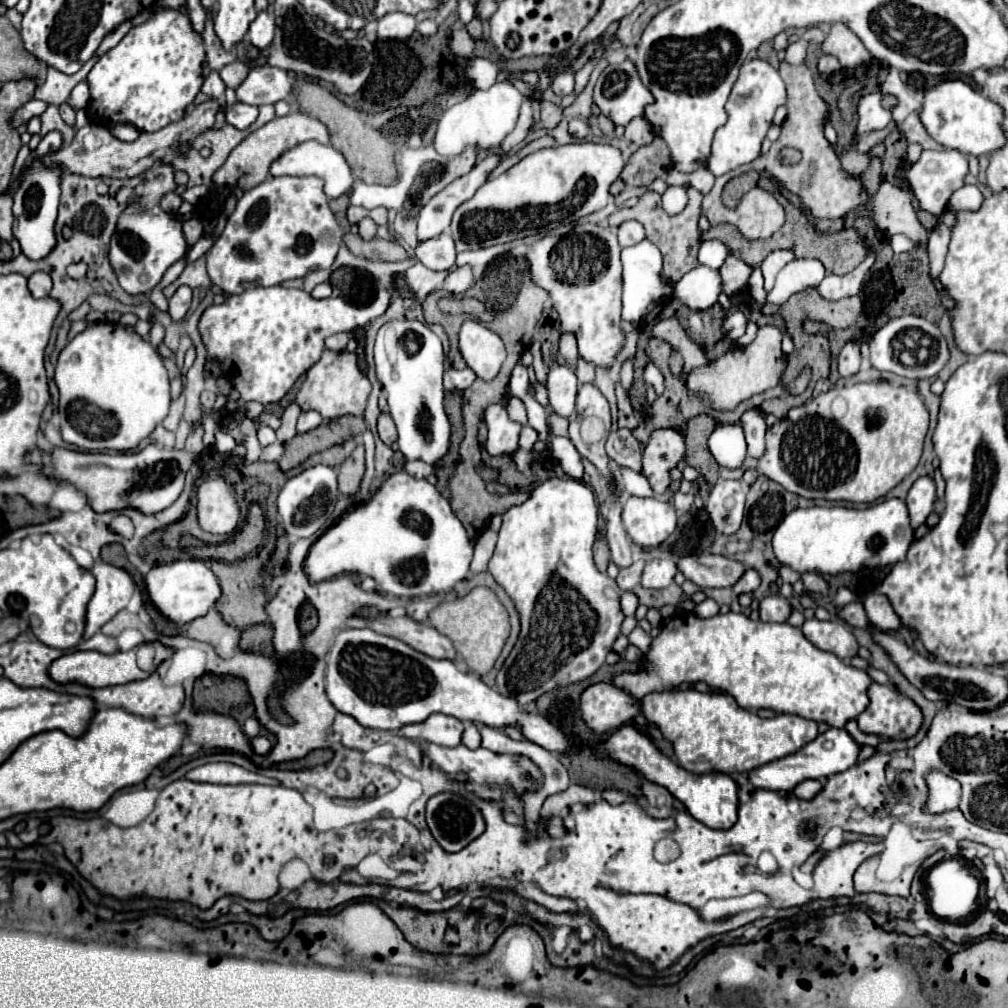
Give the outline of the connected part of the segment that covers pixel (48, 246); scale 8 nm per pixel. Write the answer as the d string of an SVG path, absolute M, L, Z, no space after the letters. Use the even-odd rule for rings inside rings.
M50 132L42 138L40 146L34 152L32 164L26 168L20 188L14 194L14 238L20 242L22 254L30 260L42 260L56 248L56 218L58 218L58 198L60 198L60 168L48 168L38 158L54 152L62 146L62 138L58 132Z

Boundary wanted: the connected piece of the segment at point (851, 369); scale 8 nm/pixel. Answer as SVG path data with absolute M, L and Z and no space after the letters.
M848 342L842 352L840 352L840 358L838 358L838 370L840 374L846 378L846 376L852 376L858 372L860 368L860 342Z

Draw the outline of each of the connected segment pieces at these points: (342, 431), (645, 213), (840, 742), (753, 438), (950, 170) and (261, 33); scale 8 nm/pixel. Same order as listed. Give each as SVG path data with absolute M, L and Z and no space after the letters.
M342 416L328 424L320 424L314 430L296 434L294 438L284 442L284 454L278 460L278 466L282 472L296 468L308 456L322 452L334 444L342 444L348 436L354 436L356 432L364 432L364 430L366 430L366 424L364 424L362 416L360 416L360 420L354 416Z
M646 192L636 206L632 208L620 208L616 210L614 214L610 214L608 222L612 228L618 228L622 222L628 222L628 220L638 220L644 228L646 228L646 238L650 242L654 242L660 252L662 252L662 258L664 258L664 280L666 284L674 286L686 272L690 272L691 269L696 266L696 252L698 252L698 246L701 243L701 231L694 228L694 216L700 216L700 212L681 212L677 216L668 216L662 206L660 206L660 194L658 192Z
M830 728L824 734L818 734L802 750L748 772L748 778L756 788L766 788L766 790L774 790L774 792L792 790L796 784L800 784L806 778L828 778L830 774L852 768L856 764L858 752L860 752L860 746L854 742L854 738L844 728Z
M752 408L746 410L740 418L742 428L746 430L746 444L748 444L748 456L760 458L764 454L764 436L766 436L766 420L764 420L764 412L760 408Z
M924 150L920 154L920 158L914 164L910 164L906 178L908 178L908 184L910 184L916 200L920 202L920 208L926 212L932 212L932 214L942 214L952 192L958 190L960 186L964 186L966 174L968 174L968 162L962 152L958 152L958 150L940 150L940 152Z
M260 12L248 28L248 38L250 38L252 46L256 46L258 50L268 48L274 40L274 14Z

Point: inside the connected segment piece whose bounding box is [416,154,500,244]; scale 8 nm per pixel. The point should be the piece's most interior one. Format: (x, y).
(435, 217)

